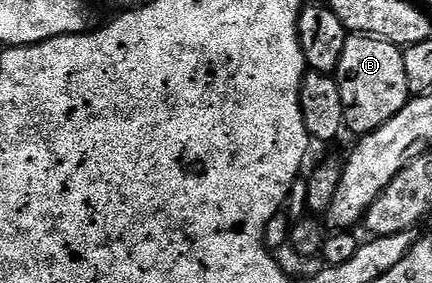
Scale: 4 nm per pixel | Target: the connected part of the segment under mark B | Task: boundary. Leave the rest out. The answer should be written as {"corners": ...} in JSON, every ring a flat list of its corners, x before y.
{"corners":[[350,33,347,44,343,44,343,56,339,60,335,77,339,84,339,96,343,96,345,130,353,133,353,136,369,134,373,130,378,130,383,124,387,124,387,120,391,120,391,116,399,113,409,103,411,97,407,84,407,71,403,68,402,47,368,34]]}

